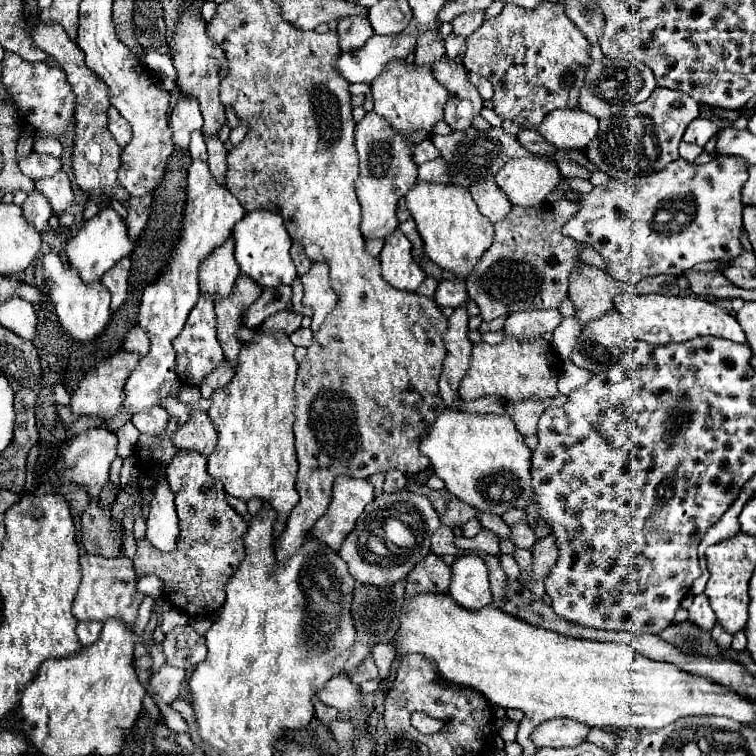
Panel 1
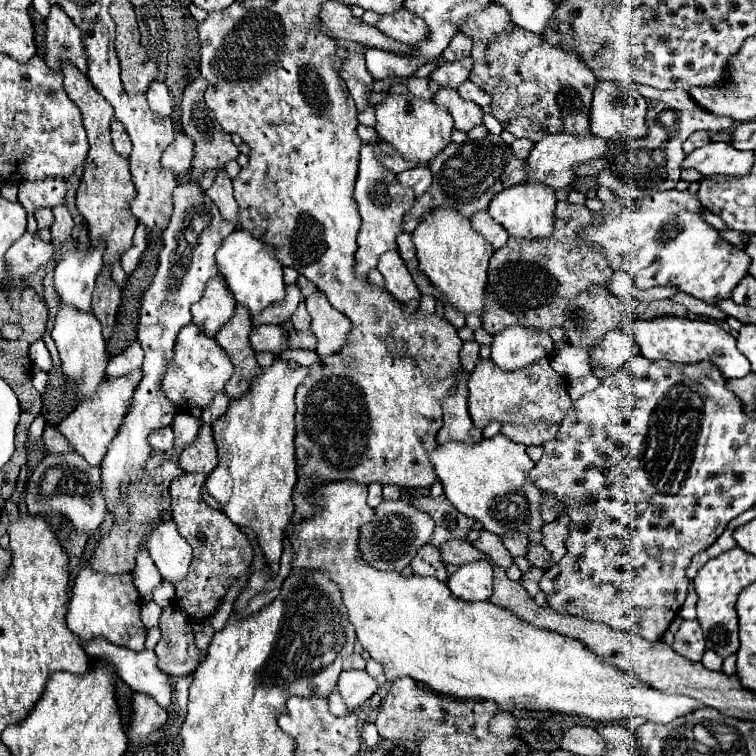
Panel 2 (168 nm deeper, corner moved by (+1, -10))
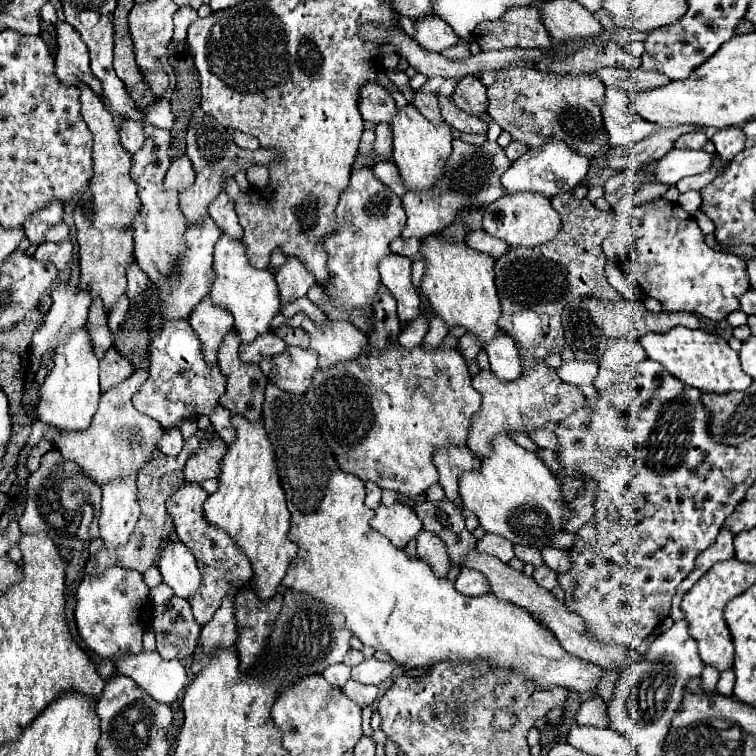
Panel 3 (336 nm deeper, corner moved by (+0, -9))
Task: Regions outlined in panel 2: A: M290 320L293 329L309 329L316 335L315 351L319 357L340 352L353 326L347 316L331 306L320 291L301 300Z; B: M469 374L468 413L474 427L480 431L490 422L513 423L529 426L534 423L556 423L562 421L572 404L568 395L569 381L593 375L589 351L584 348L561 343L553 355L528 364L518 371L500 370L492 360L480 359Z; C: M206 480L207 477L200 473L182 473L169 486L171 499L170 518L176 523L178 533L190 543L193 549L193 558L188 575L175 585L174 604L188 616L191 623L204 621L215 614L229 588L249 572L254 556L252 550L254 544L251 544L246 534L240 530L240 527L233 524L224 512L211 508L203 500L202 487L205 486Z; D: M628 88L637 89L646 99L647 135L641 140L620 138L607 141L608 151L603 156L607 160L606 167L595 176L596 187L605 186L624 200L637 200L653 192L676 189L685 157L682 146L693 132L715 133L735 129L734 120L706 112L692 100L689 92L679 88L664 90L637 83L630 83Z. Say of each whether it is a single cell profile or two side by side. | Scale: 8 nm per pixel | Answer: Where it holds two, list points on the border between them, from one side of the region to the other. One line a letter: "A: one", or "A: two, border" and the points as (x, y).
A: two, border (304, 300), (304, 307), (309, 319), (309, 329)
B: two, border (549, 357), (549, 364), (568, 381)
C: one
D: one

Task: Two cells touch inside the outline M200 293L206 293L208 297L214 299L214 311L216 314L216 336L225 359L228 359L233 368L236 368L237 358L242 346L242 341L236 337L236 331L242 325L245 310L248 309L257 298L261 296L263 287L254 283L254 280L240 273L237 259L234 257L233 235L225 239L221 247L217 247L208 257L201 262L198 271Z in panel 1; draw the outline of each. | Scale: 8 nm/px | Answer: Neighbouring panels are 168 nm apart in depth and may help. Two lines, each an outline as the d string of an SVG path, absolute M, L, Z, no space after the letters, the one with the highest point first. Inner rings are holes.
M230 235L221 247L217 247L201 262L198 271L200 293L206 293L214 300L228 297L239 273L234 257L234 239Z
M239 273L228 297L216 298L214 301L217 341L223 349L225 359L228 359L234 369L243 343L236 337L236 331L242 325L245 310L257 301L263 289L249 276Z

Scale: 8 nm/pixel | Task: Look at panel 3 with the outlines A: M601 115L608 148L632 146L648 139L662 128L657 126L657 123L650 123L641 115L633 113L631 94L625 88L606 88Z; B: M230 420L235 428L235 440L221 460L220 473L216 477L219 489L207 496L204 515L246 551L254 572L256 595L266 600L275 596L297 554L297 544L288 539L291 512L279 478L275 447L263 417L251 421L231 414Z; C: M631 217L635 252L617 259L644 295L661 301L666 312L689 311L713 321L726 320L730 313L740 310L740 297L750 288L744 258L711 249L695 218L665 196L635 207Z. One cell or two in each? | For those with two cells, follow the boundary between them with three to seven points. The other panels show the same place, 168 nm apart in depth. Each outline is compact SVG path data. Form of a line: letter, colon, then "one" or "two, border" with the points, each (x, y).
A: one
B: one
C: one

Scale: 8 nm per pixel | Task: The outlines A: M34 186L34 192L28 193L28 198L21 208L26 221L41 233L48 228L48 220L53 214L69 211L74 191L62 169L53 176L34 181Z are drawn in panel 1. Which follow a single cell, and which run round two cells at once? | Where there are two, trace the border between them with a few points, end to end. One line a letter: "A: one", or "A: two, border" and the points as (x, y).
A: two, border (35, 189), (38, 189), (47, 198), (53, 213)

